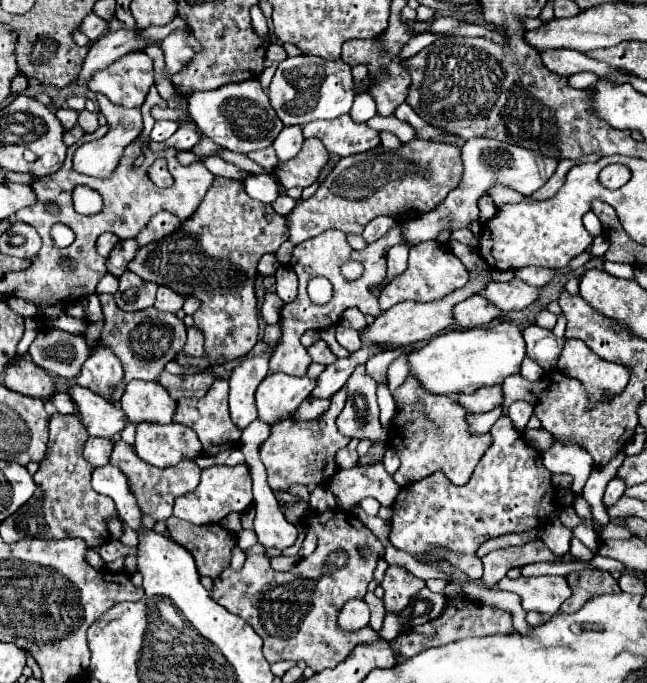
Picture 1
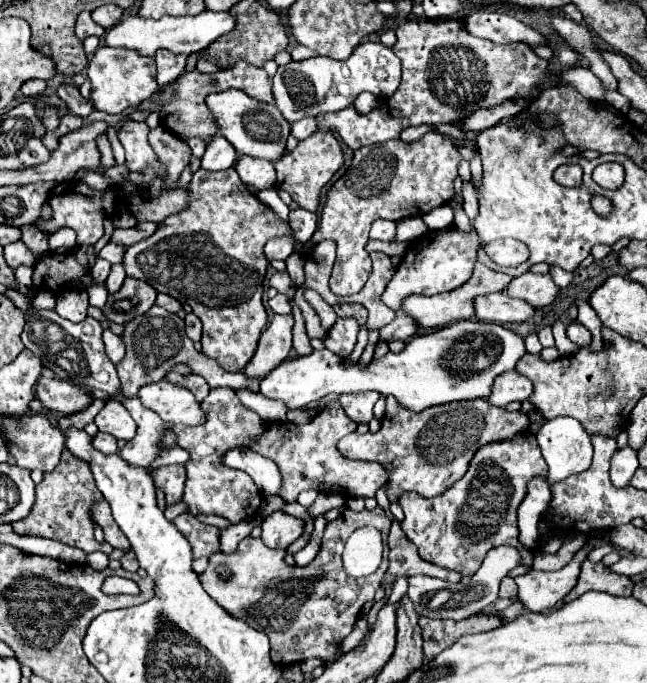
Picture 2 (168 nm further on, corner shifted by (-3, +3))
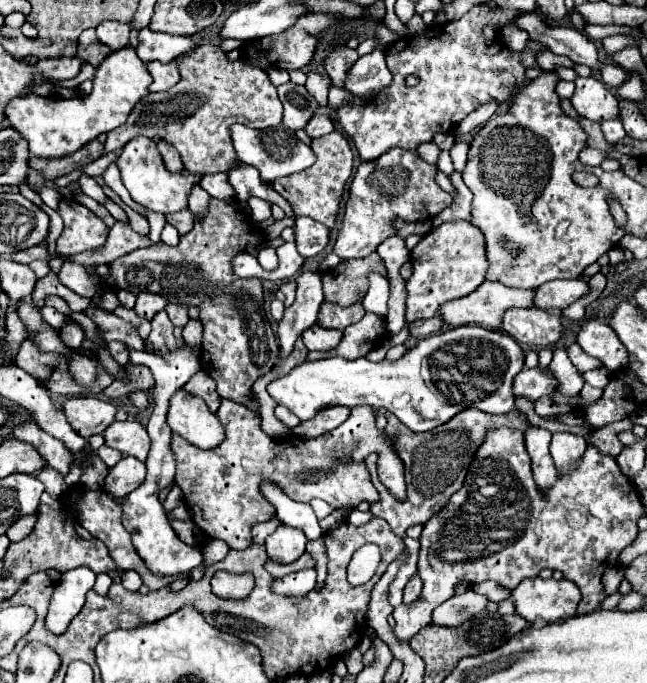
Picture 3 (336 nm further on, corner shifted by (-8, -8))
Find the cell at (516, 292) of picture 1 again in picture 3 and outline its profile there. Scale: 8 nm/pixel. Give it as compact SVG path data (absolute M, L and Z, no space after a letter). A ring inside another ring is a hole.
M568 279L568 281L550 281L536 289L534 305L538 309L564 309L574 301L586 297L590 293L590 285L584 279Z

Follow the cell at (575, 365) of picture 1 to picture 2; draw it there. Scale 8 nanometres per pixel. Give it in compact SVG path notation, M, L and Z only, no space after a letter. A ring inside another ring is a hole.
M579 322L569 324L567 336L569 336L569 340L571 340L573 344L577 344L579 348L590 345L592 337L590 331L583 326L583 324L579 324Z

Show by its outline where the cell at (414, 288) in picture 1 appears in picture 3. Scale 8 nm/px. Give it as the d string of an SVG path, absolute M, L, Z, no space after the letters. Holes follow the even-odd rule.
M470 221L442 223L420 239L420 243L412 249L410 263L414 273L406 283L406 321L412 323L416 319L434 317L440 305L472 293L484 281L488 267L484 235Z

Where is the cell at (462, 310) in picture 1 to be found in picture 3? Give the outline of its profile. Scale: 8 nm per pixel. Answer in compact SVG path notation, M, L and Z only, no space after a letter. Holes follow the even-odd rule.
M538 307L506 311L502 331L512 335L518 343L536 347L554 347L564 337L560 317Z

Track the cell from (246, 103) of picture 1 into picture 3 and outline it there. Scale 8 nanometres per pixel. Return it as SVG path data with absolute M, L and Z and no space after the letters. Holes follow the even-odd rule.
M236 123L236 125L232 125L232 143L234 143L234 149L236 149L238 157L242 159L242 163L256 167L260 171L260 177L266 183L272 183L272 181L276 181L280 177L288 177L292 173L304 171L316 159L310 145L304 145L296 137L296 133L290 131L284 125L272 127L272 129L252 129L252 127Z

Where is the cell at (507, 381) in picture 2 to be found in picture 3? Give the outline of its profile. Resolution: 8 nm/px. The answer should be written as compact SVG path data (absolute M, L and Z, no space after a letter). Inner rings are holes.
M522 369L514 379L514 395L524 395L530 401L536 401L544 395L552 395L558 387L558 379L546 371Z

